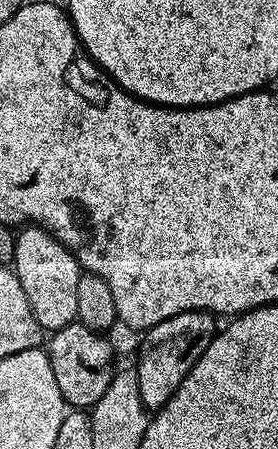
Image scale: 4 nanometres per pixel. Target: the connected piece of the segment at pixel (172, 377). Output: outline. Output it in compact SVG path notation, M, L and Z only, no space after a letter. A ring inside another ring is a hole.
M186 311L158 323L143 334L144 342L140 345L140 358L134 362L138 375L138 391L142 395L145 409L155 411L161 409L174 395L178 383L186 379L190 367L198 363L202 351L210 347L218 332L217 318L203 311Z

